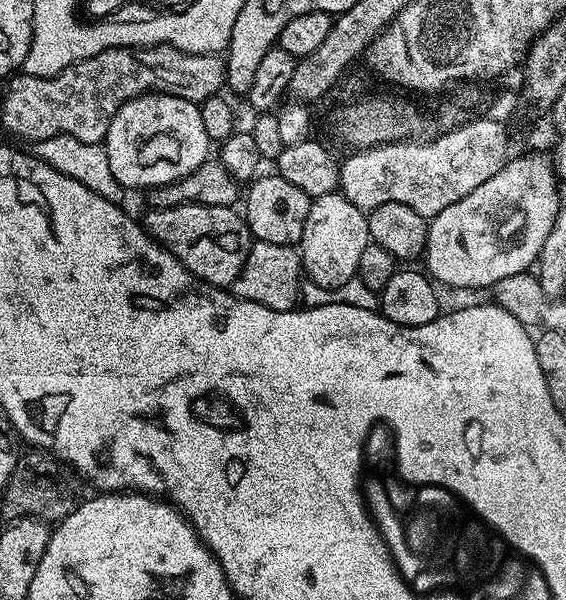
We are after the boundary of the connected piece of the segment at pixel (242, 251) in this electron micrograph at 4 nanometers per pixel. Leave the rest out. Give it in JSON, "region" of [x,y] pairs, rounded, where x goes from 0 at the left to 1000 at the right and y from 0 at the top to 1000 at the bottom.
{"region":[[[323,340],[299,347],[269,347],[251,372],[261,392],[277,400],[288,413],[348,467],[376,473],[380,480],[401,482],[428,457],[435,430],[449,405],[445,385],[429,358],[410,343],[364,343],[362,340]]]}

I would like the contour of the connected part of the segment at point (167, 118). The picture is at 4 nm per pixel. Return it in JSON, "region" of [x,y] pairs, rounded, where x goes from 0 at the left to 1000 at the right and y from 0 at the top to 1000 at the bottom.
{"region":[[[256,153],[221,170],[201,190],[180,238],[194,263],[194,283],[221,317],[306,307],[371,265],[371,235],[357,212],[353,177],[292,153]]]}

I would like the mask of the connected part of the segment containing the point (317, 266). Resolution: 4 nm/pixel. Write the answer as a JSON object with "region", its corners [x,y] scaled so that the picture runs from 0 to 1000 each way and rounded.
{"region":[[[601,320],[557,328],[548,353],[542,357],[535,397],[530,398],[527,408],[532,448],[542,468],[569,477],[572,482],[597,482],[597,478],[604,478],[615,467],[629,460],[634,427],[640,425],[652,405],[655,405],[655,393],[645,352],[618,338]]]}

